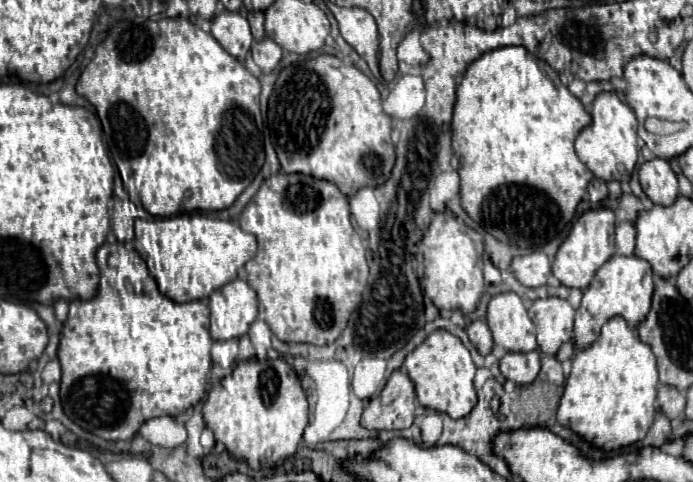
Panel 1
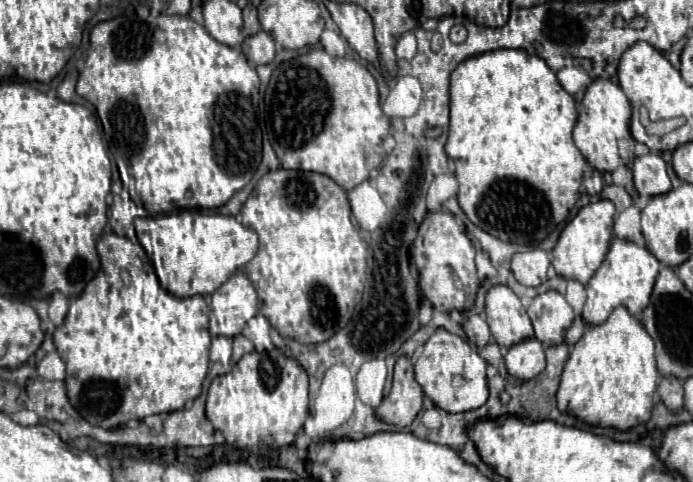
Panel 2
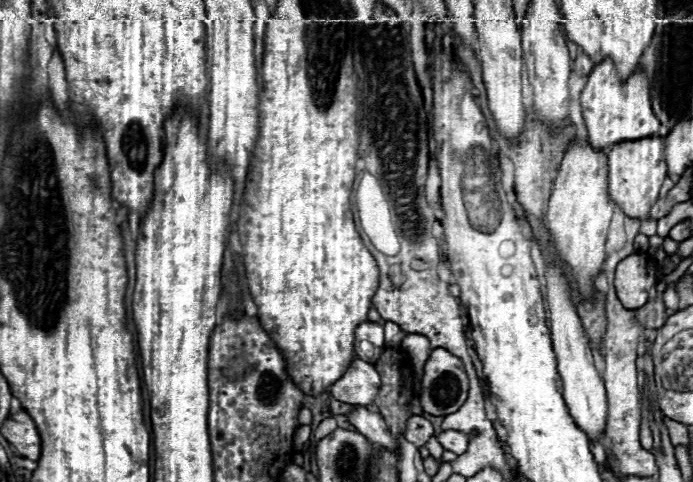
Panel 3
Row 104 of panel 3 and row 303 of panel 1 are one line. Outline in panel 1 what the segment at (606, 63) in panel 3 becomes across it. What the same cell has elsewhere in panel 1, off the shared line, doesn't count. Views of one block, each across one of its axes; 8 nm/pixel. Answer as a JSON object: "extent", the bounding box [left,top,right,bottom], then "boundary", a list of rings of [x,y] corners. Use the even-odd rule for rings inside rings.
{"extent":[574,256,654,350],"boundary":[[[612,256],[594,276],[590,286],[584,290],[582,304],[576,310],[574,320],[574,346],[578,350],[588,348],[600,334],[600,328],[614,316],[622,316],[630,328],[636,328],[648,314],[654,292],[654,274],[646,260],[636,256]]]}

